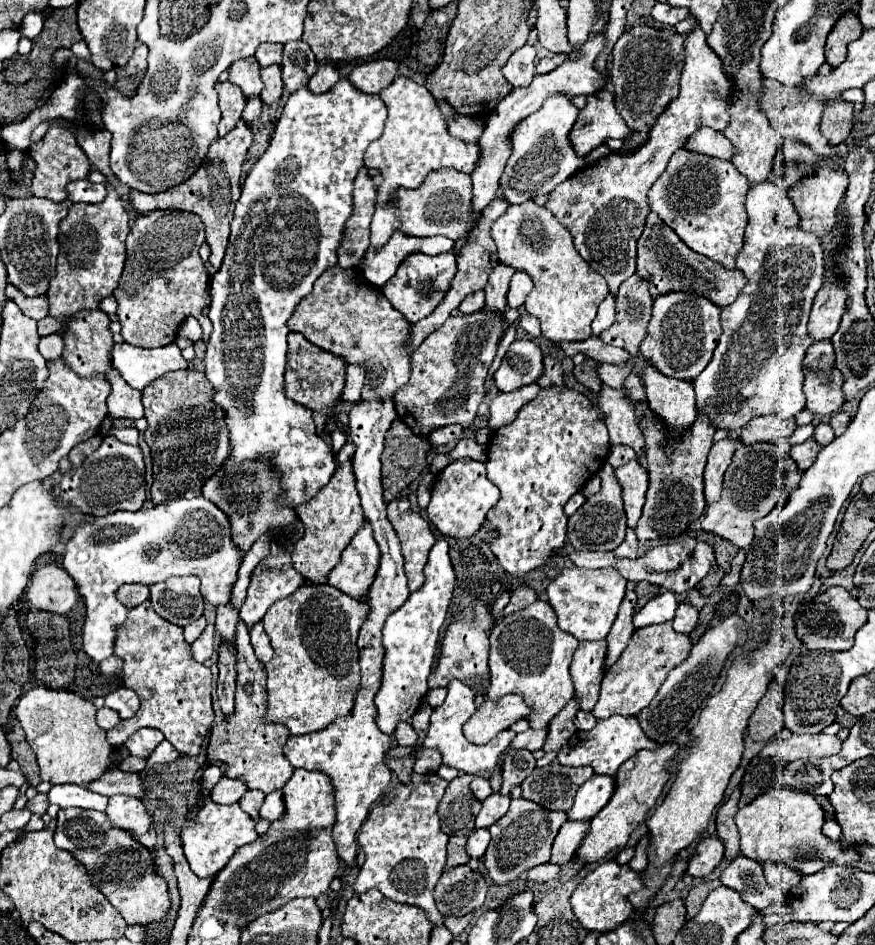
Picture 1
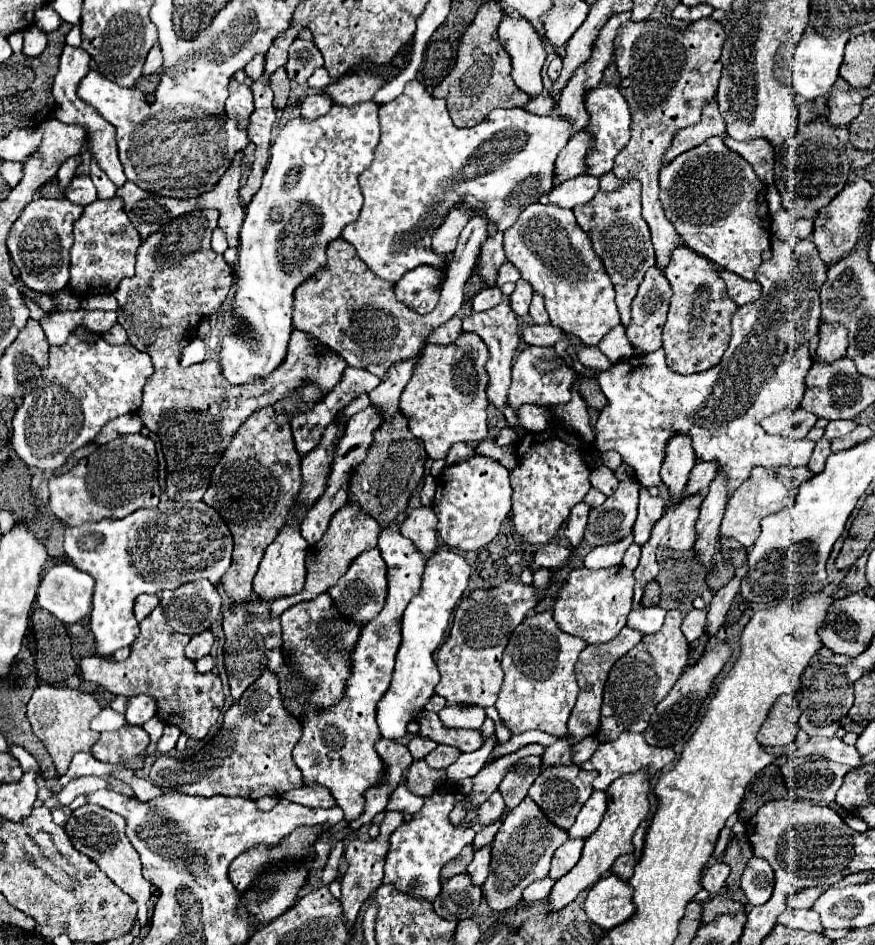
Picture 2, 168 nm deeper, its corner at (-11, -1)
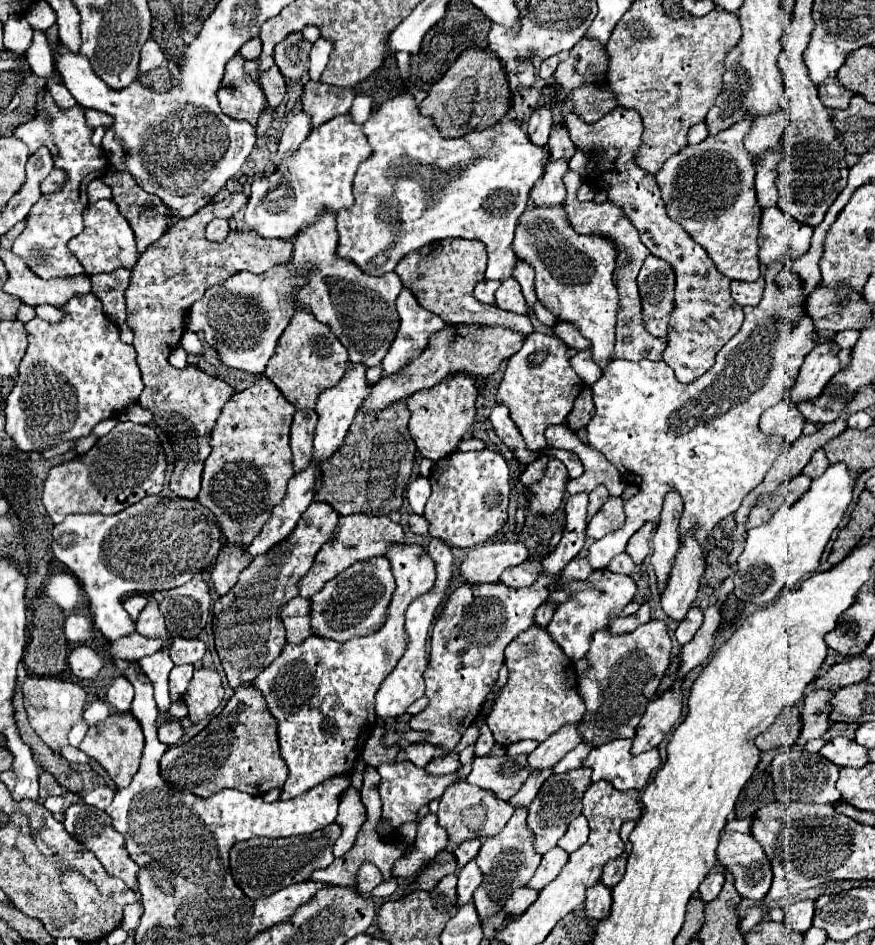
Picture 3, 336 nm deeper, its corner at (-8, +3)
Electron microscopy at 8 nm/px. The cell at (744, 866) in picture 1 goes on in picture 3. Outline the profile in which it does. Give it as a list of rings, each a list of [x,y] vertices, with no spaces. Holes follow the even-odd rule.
[[[726,831],[720,837],[718,861],[732,871],[736,889],[742,897],[762,901],[772,883],[770,861],[766,859],[760,843],[752,835]]]

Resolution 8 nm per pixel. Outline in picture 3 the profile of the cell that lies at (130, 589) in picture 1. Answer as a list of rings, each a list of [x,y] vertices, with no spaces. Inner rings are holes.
[[[130,595],[126,601],[124,601],[124,609],[128,611],[128,615],[132,617],[132,621],[138,619],[140,611],[146,607],[148,603],[148,597],[146,595]]]

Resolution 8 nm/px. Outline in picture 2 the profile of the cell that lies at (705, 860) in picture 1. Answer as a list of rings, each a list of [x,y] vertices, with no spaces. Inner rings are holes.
[[[713,863],[703,877],[703,887],[709,891],[709,895],[717,895],[729,877],[729,867],[725,863]]]

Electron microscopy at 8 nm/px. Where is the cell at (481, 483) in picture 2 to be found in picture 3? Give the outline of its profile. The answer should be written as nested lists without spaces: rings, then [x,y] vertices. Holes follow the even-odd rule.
[[[468,451],[452,453],[440,459],[430,475],[432,495],[426,503],[424,517],[430,523],[428,533],[446,541],[452,547],[474,547],[484,543],[506,523],[506,509],[510,499],[510,469],[504,457],[496,451]]]

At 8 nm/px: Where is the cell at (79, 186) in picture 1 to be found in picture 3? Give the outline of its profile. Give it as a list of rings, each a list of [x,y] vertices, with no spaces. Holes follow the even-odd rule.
[[[52,169],[52,173],[42,181],[40,191],[42,193],[56,193],[56,191],[60,191],[64,187],[66,179],[68,179],[68,175],[64,173],[64,169]]]

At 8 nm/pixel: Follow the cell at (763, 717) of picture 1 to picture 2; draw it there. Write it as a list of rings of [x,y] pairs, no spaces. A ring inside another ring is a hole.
[[[795,693],[783,695],[777,699],[775,707],[771,709],[767,721],[763,723],[757,741],[763,747],[783,747],[791,741],[795,741],[795,735],[799,731],[797,721],[799,721],[799,705],[795,699]]]

